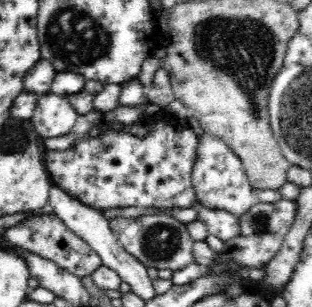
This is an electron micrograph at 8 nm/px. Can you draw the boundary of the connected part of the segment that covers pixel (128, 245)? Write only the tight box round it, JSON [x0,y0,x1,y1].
[110,214,194,271]

